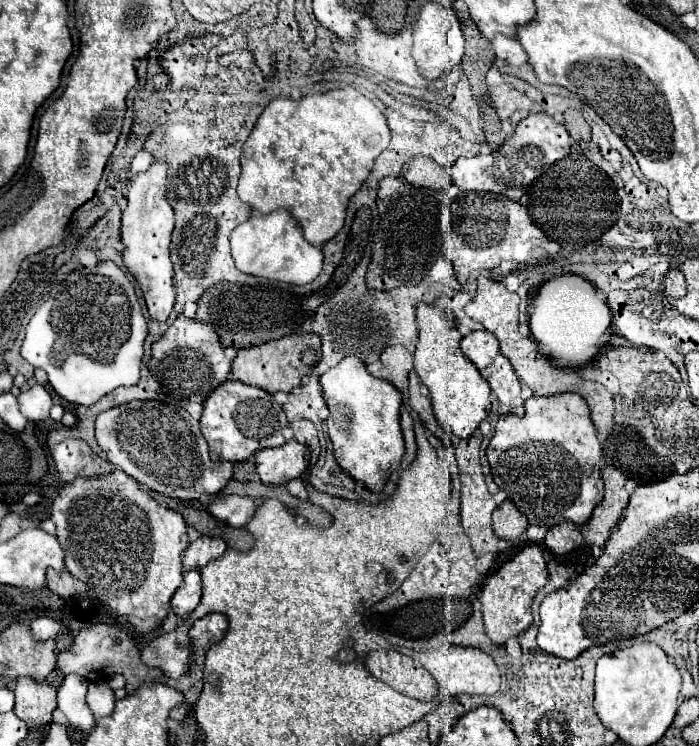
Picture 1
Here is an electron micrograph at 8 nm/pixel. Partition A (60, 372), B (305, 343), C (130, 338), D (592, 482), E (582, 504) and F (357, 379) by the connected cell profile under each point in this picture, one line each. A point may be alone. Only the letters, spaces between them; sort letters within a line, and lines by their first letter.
A C
B
D E
F

